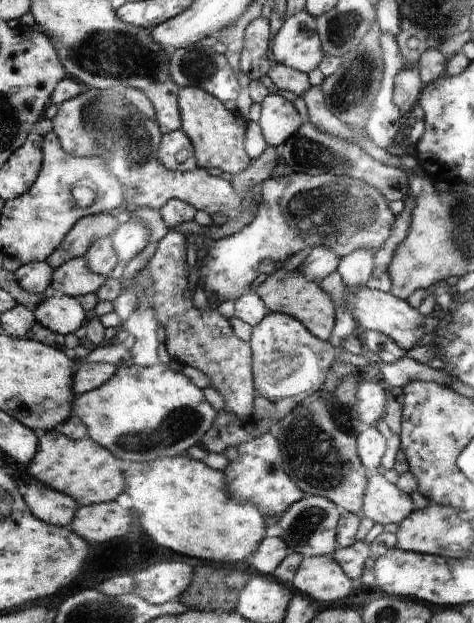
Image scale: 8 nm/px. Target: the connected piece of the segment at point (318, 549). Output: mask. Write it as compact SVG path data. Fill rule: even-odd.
M320 495L303 496L300 501L290 506L277 522L282 528L281 539L288 549L303 557L331 555L340 546L337 542L337 529L345 512L329 498Z

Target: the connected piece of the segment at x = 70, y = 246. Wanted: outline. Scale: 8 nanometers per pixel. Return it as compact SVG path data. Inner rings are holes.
M102 213L83 218L70 231L61 248L53 254L54 258L49 258L47 261L55 269L60 269L66 262L86 257L98 241L114 235L120 225L117 213Z

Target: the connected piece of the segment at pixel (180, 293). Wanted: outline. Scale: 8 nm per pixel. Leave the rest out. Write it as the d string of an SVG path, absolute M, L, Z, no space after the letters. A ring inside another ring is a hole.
M171 230L158 244L152 259L156 278L156 312L167 330L166 345L172 358L183 366L193 366L210 377L212 387L225 396L225 409L240 418L253 416L256 404L252 386L252 356L249 342L238 340L230 319L219 308L198 308L194 302L195 278L188 264L188 240L185 234Z

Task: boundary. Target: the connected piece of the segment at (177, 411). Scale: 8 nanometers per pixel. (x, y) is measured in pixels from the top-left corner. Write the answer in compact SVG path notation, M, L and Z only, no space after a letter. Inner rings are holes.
M129 362L124 363L120 366L121 370L118 370L118 374L113 376L106 384L103 384L100 388L96 390L87 392L86 394L79 395L75 404L74 414L80 416L82 420L89 426L89 436L92 437L96 442L101 443L102 446L108 448L108 450L113 450L114 454L118 455L118 458L130 460L130 462L152 462L152 460L158 460L158 458L166 457L176 457L186 455L188 450L194 445L202 445L202 442L217 422L220 411L216 410L208 398L206 398L206 392L200 386L196 386L188 376L185 376L182 371L174 371L168 363L160 362L155 366L140 366L137 363Z

